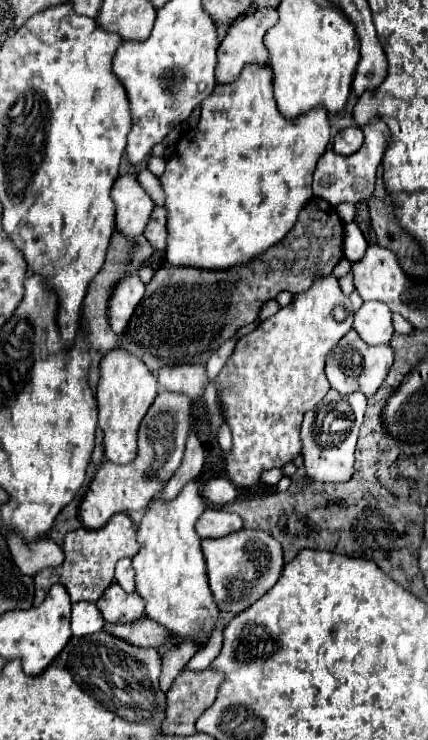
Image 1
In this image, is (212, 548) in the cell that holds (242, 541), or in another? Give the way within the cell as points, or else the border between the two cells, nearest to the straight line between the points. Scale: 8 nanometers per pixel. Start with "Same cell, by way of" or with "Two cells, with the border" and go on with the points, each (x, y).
Same cell, by way of (227, 547)

